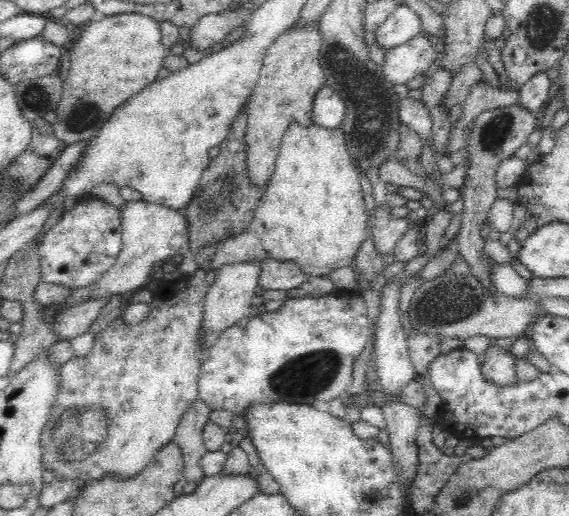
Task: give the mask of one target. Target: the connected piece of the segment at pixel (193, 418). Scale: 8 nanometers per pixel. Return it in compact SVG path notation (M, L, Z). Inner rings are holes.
M199 397L187 408L179 419L173 441L180 446L183 455L183 478L190 483L201 482L204 470L200 468L200 457L206 453L204 444L204 425L208 423L210 406Z

